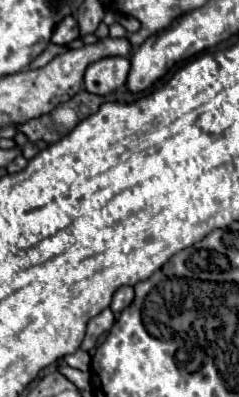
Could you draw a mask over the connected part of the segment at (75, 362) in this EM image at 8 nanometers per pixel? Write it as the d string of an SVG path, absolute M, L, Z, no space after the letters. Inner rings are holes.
M81 348L73 354L67 354L63 358L65 364L69 364L71 368L77 368L77 370L83 370L83 372L89 372L89 364L91 364L91 356L87 352L83 352Z

